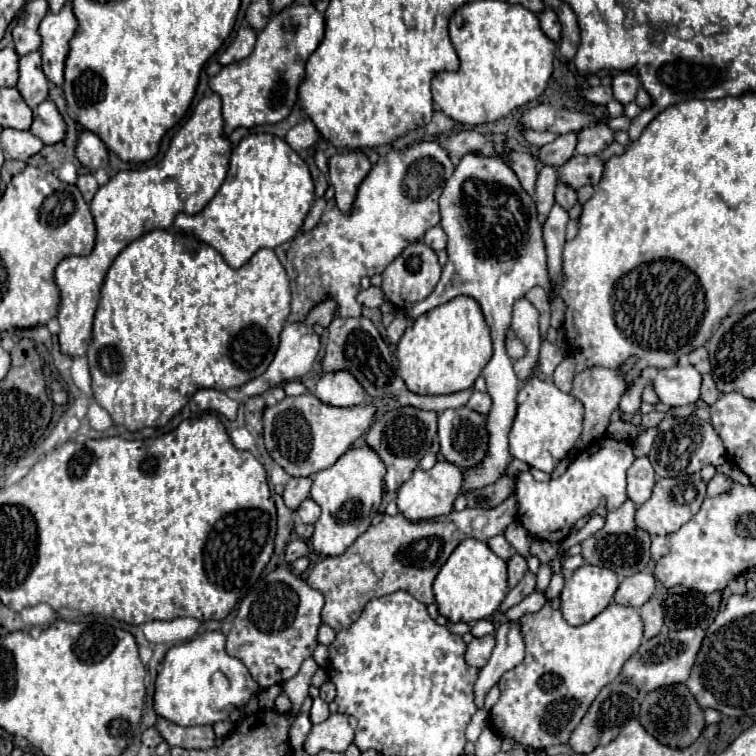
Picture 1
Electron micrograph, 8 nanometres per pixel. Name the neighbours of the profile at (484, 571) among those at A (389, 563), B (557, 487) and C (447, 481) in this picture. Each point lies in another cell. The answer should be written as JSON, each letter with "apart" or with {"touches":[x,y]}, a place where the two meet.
{"A":{"touches":[447,560]},"B":"apart","C":"apart"}

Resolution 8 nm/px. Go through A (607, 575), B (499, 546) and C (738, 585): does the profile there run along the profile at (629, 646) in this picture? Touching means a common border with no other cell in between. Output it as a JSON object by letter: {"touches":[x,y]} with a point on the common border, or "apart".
{"A":{"touches":[582,623]},"B":"apart","C":"apart"}

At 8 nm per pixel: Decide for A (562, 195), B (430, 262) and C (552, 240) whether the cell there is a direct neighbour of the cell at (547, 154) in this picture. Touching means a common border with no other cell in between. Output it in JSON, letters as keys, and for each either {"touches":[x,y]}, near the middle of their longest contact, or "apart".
{"A":"apart","B":"apart","C":"apart"}

